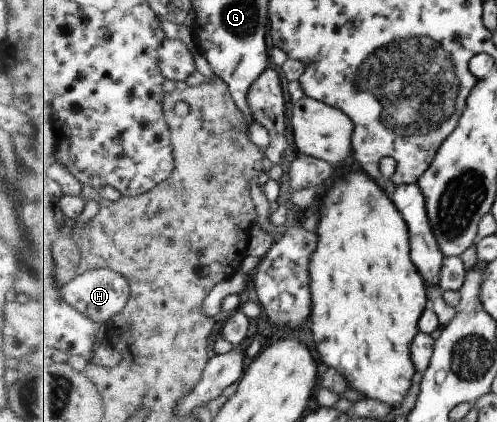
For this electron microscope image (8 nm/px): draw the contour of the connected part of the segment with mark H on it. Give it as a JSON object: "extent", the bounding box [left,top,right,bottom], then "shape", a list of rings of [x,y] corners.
{"extent":[61,268,130,324],"shape":[[[99,268],[86,271],[80,276],[76,275],[73,281],[61,288],[61,297],[89,319],[104,324],[125,309],[130,298],[130,291],[129,281],[124,275],[114,269]]]}

